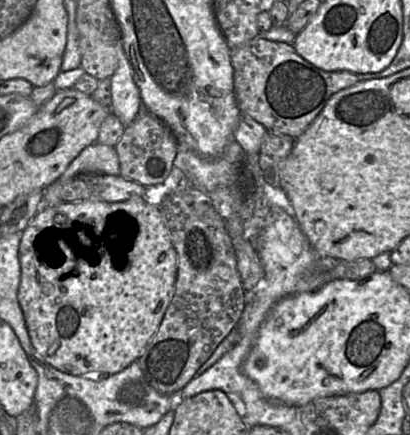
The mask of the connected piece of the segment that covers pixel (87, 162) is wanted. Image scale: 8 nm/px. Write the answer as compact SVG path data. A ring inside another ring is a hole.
M98 142L89 145L56 181L67 182L81 173L120 175L120 164L115 148Z

